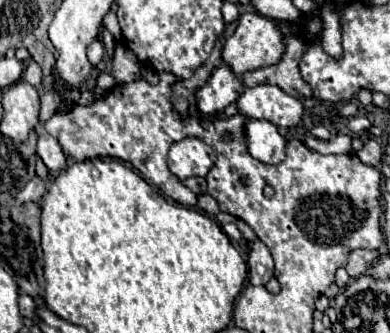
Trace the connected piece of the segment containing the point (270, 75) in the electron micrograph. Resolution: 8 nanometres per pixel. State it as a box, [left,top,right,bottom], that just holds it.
[241,36,313,98]

